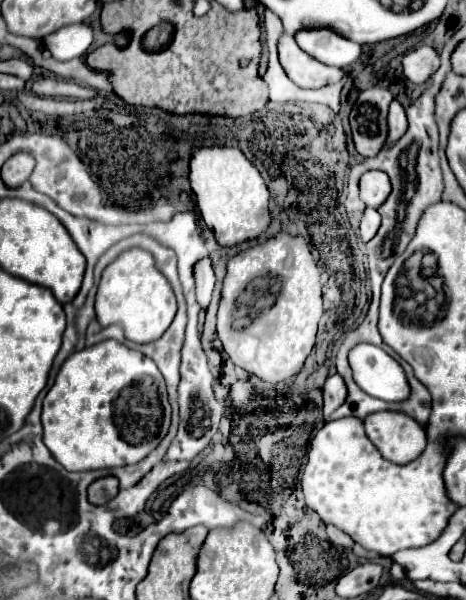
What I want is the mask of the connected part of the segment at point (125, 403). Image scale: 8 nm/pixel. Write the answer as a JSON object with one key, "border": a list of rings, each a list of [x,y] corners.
{"border":[[[107,339],[97,345],[85,347],[65,359],[61,365],[53,387],[43,399],[43,441],[51,455],[67,469],[67,471],[87,471],[87,469],[105,469],[119,467],[127,463],[137,463],[143,459],[153,447],[157,447],[159,439],[167,433],[171,419],[171,407],[167,401],[165,381],[159,369],[151,371],[149,363],[143,361],[139,351],[125,347],[119,341]]]}

